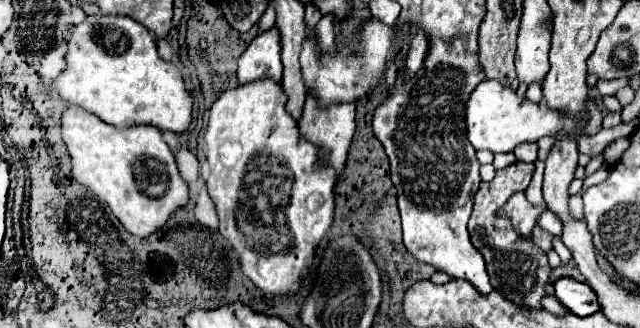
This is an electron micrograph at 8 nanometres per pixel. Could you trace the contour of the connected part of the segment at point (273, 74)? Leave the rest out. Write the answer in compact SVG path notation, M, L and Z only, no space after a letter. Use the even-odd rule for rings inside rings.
M270 29L258 35L238 59L240 87L224 91L210 109L208 129L204 135L206 159L210 165L206 187L220 219L218 231L230 239L242 273L264 293L290 297L302 291L304 277L314 263L316 249L320 241L328 237L334 223L334 173L330 167L314 171L320 151L300 137L296 121L286 113L286 95L282 85L276 85L280 79L280 37L276 29Z

